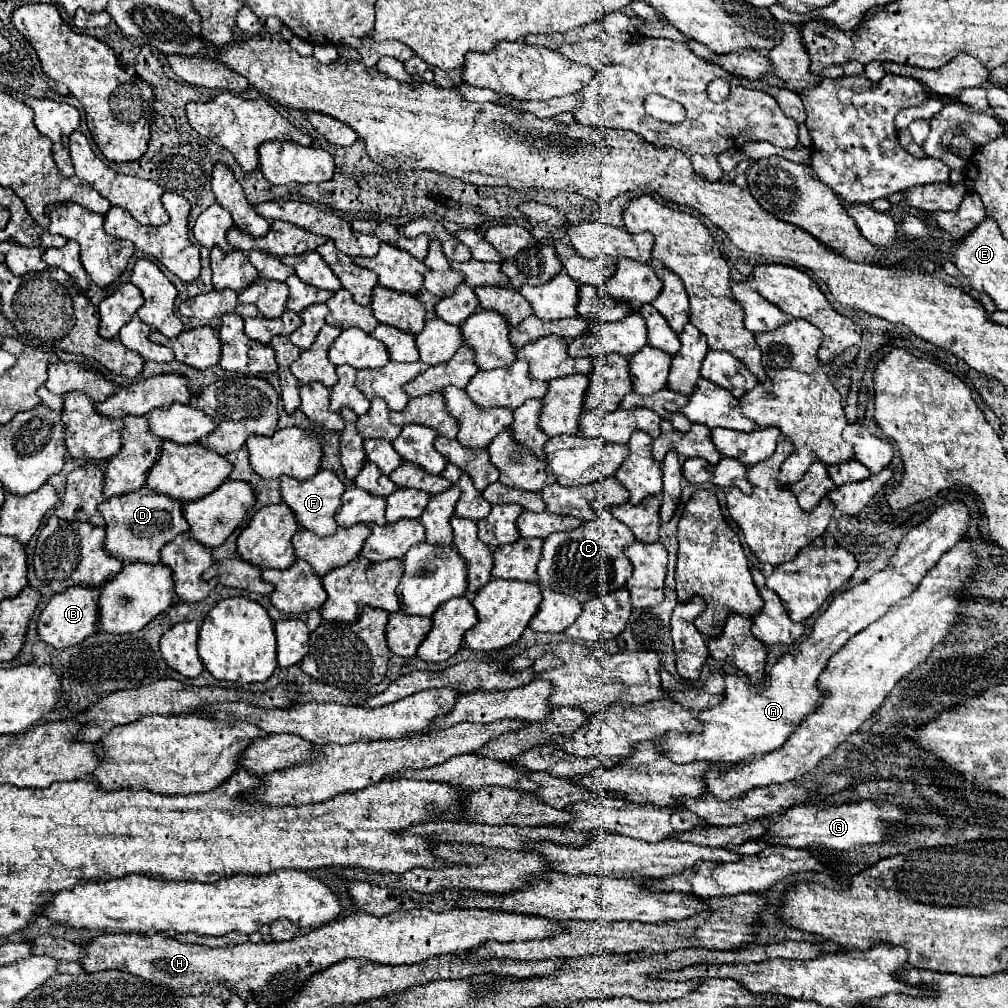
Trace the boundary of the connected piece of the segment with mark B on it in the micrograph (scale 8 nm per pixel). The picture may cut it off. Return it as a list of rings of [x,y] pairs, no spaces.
[[[69,587],[67,591],[53,595],[37,619],[39,639],[55,649],[63,649],[77,645],[89,635],[93,635],[97,631],[97,599],[97,587]]]

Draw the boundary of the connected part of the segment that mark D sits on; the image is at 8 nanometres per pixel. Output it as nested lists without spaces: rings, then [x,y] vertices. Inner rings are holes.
[[[141,487],[129,495],[119,495],[105,499],[99,505],[99,513],[105,519],[105,541],[103,549],[109,557],[119,559],[121,563],[159,563],[159,551],[169,541],[173,541],[179,533],[185,533],[189,525],[183,517],[183,503],[149,491],[149,487]]]

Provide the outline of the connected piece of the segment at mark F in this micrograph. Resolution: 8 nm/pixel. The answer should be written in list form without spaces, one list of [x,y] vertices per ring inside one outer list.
[[[321,469],[315,477],[311,477],[307,481],[295,481],[291,477],[281,477],[279,483],[281,483],[283,503],[293,511],[297,523],[303,529],[309,529],[321,537],[333,535],[337,531],[337,523],[335,523],[333,515],[341,505],[341,495],[345,491],[345,485],[339,481],[339,477],[333,471]]]

